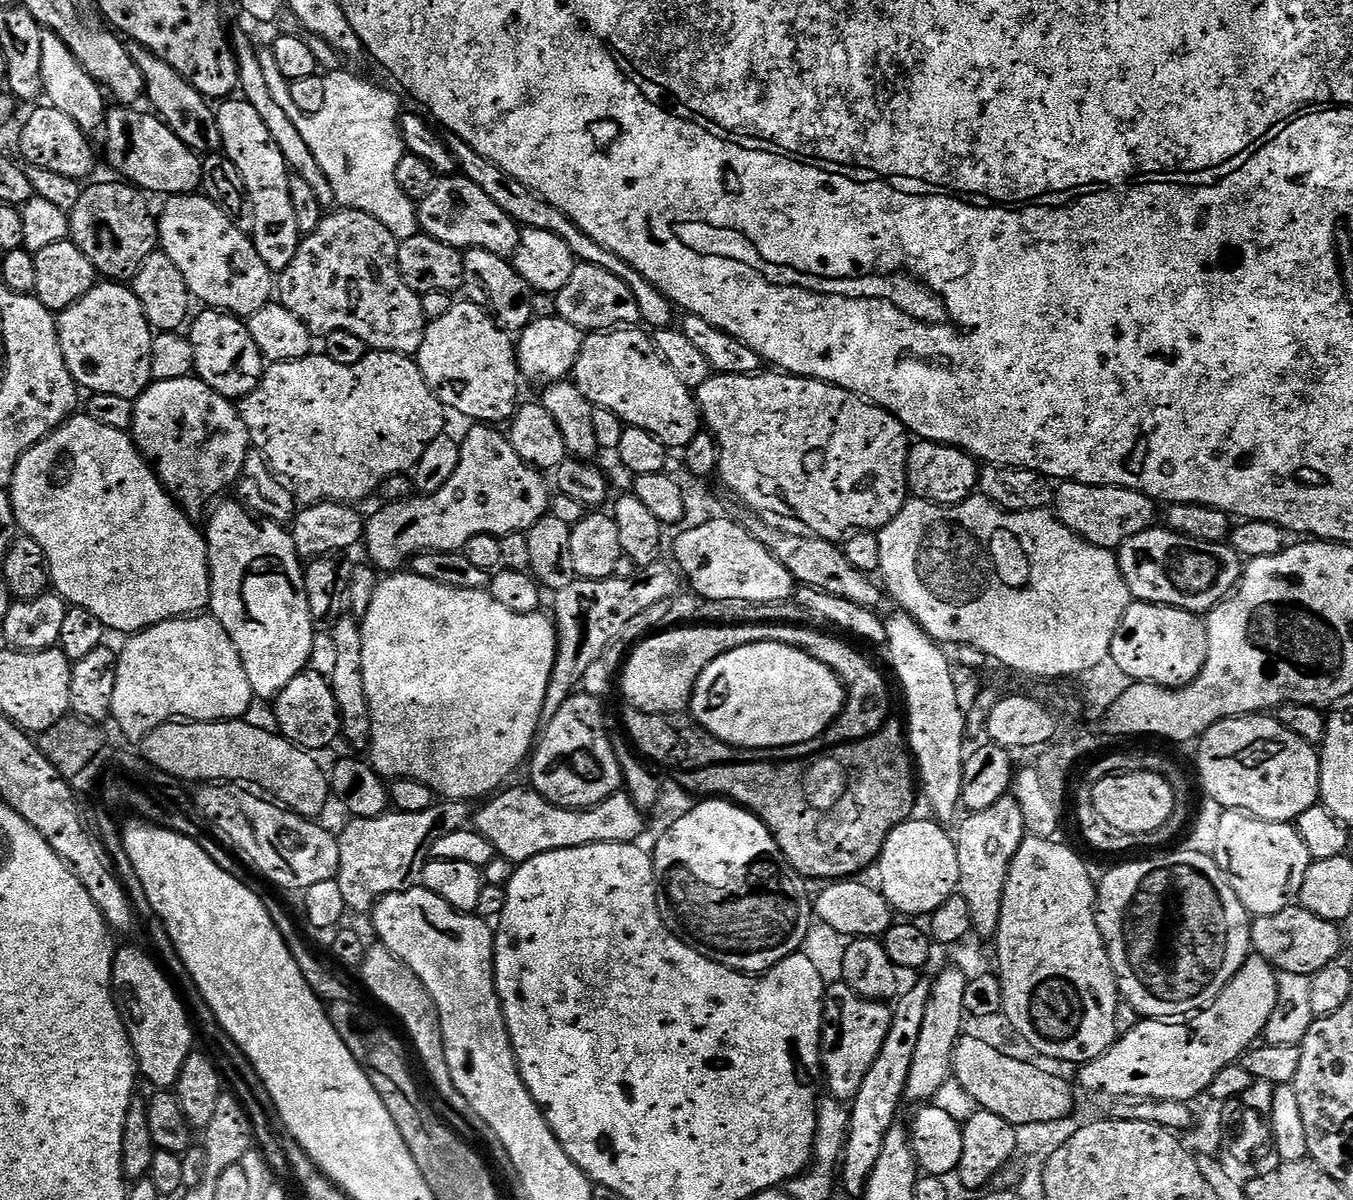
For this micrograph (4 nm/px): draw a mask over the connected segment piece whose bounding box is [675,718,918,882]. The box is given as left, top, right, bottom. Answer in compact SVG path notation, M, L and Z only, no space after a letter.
M896 718L888 719L873 736L867 736L861 740L849 740L847 744L838 744L835 748L827 749L815 762L809 763L808 769L805 761L802 760L785 760L783 762L747 762L748 764L740 764L741 762L733 762L731 764L715 764L714 766L702 766L694 770L686 770L685 772L677 771L676 784L684 792L696 796L692 798L719 798L721 800L731 800L732 803L745 808L747 812L752 812L763 822L770 830L770 834L778 842L778 846L782 850L782 854L788 859L788 865L799 875L805 878L811 877L813 881L819 882L835 882L845 878L856 878L864 872L868 867L875 865L880 858L880 852L884 848L886 838L897 828L899 824L905 824L906 821L913 819L916 808L916 800L918 804L918 777L914 771L914 761L912 753L908 750L908 742L906 739L906 728L903 723L900 724Z

